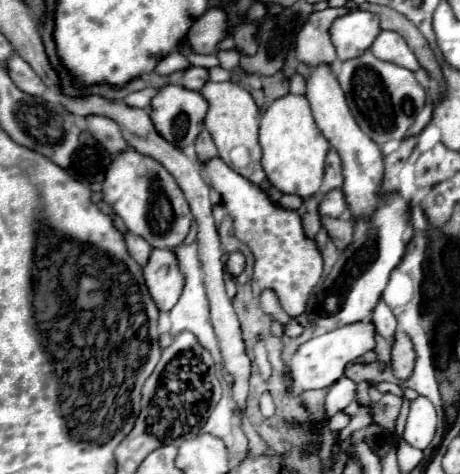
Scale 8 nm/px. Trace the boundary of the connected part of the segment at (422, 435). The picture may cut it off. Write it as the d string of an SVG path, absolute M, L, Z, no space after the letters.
M416 396L410 402L410 412L402 432L402 440L412 448L424 450L436 432L436 410L426 396Z

